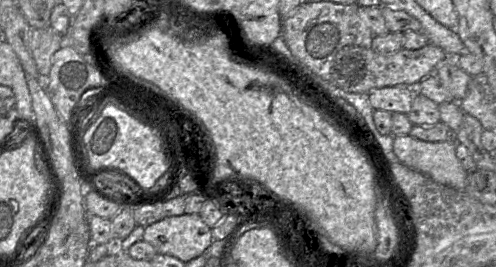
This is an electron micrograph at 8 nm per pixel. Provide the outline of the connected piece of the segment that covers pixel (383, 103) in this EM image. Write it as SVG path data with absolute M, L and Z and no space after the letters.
M392 86L375 89L368 93L374 110L408 114L415 97L415 89L407 86Z

